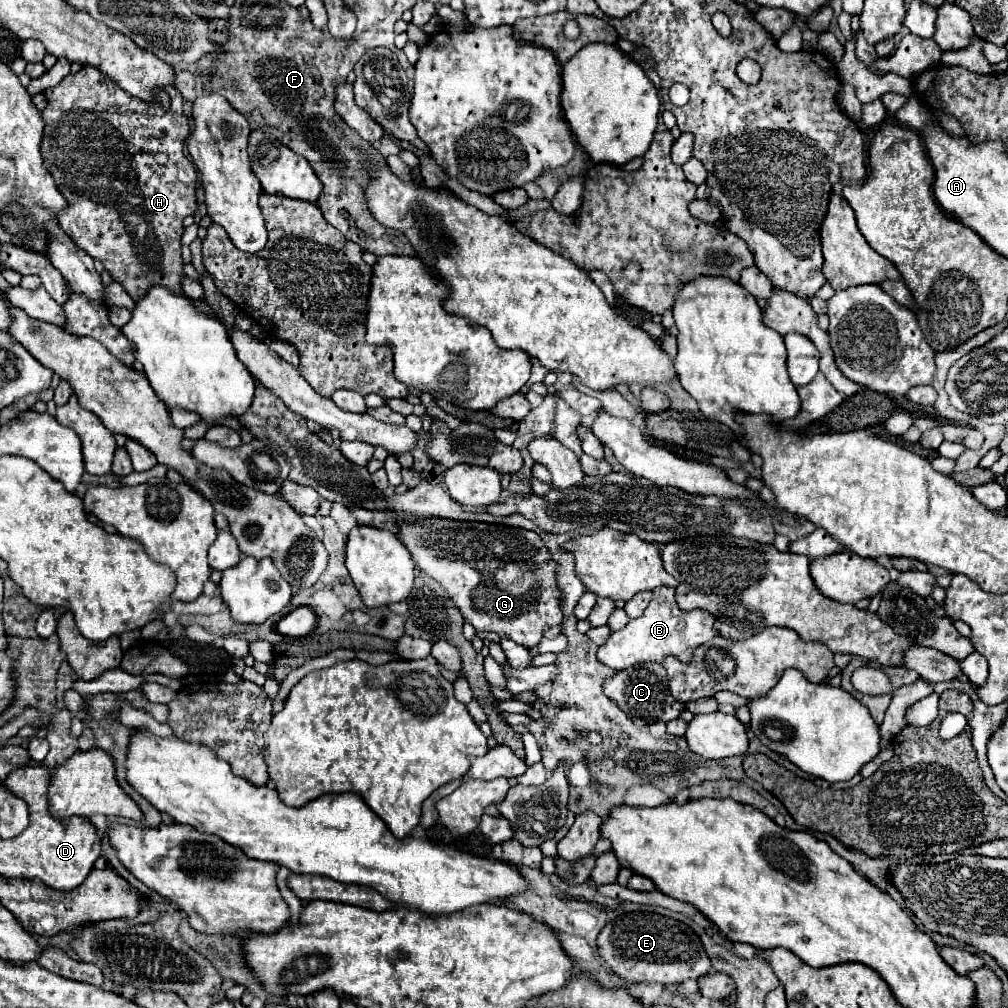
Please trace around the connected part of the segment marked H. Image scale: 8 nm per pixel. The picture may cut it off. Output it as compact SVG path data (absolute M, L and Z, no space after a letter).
M88 64L80 72L68 74L58 86L42 92L48 102L42 110L44 136L40 150L44 168L52 174L60 194L68 202L68 208L58 214L60 228L78 248L100 260L132 300L146 296L146 288L150 286L166 286L182 294L178 278L178 272L182 272L182 220L196 211L196 170L184 154L184 140L190 136L188 118L180 110L184 98L174 86L168 86L166 92L172 100L170 108L138 100Z

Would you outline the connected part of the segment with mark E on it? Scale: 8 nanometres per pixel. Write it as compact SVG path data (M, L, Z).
M626 912L612 918L596 942L602 960L628 982L658 982L666 986L688 978L696 980L710 972L710 958L692 928L654 912Z

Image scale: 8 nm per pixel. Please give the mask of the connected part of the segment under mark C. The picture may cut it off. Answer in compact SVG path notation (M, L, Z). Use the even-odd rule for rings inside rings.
M638 662L630 668L626 668L626 670L620 670L612 678L606 678L602 688L604 688L604 694L622 712L626 712L630 718L642 720L646 724L650 724L650 722L670 722L686 710L686 704L674 700L674 696L670 694L666 670L658 662Z

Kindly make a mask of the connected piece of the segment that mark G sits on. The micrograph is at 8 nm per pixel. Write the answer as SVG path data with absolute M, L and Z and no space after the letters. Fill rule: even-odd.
M396 514L396 518L400 522L402 544L412 554L416 566L446 588L462 616L470 620L476 632L506 634L516 644L532 648L542 640L542 630L546 626L558 626L562 622L558 588L554 588L554 564L550 564L550 554L536 532L480 522L452 522L442 518L426 518L418 524L406 524L400 514Z

